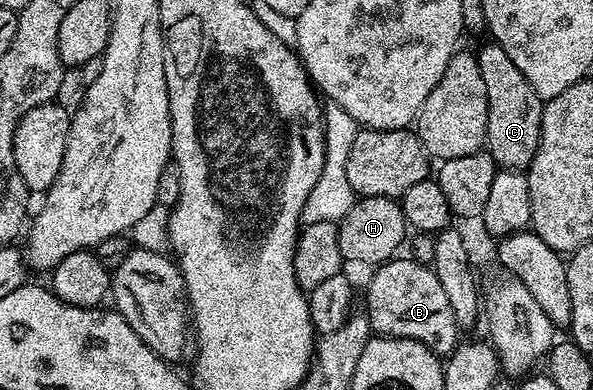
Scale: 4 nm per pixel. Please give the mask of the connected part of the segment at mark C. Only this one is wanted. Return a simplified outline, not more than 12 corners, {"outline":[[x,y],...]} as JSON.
{"outline":[[493,40],[476,50],[488,91],[485,149],[529,170],[544,100]]}

